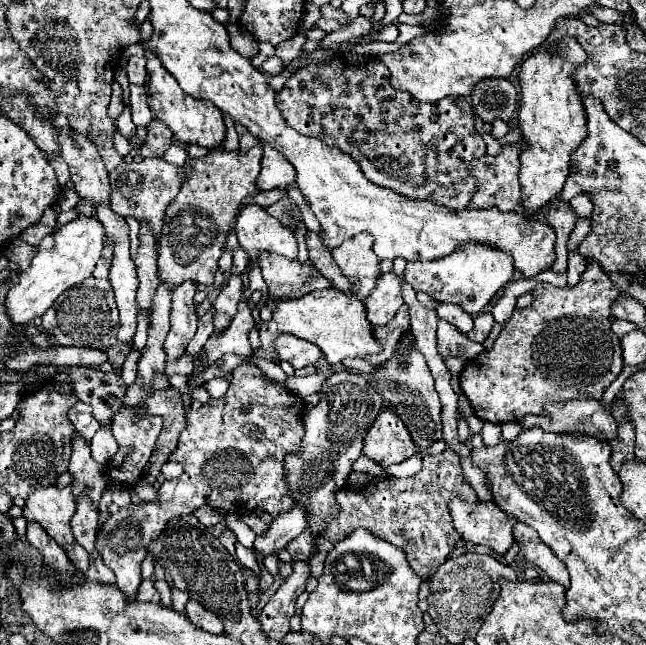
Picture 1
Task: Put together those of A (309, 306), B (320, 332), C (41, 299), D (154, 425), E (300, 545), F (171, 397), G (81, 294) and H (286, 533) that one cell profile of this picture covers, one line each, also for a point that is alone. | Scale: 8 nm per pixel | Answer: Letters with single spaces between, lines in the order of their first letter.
A B
C
D
E
F
G
H

